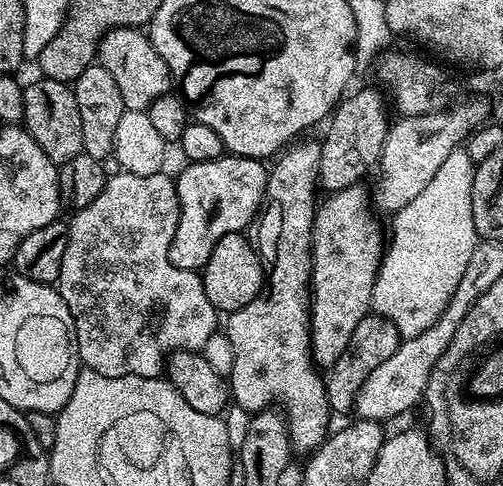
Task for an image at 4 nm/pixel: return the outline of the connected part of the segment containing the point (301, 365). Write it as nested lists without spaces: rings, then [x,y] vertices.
[[[298,140],[289,148],[283,149],[277,155],[276,161],[269,167],[266,175],[266,201],[264,209],[260,214],[260,223],[258,234],[262,237],[262,246],[260,242],[260,254],[268,263],[268,285],[265,287],[264,296],[259,296],[256,300],[252,300],[252,304],[244,304],[244,308],[240,308],[236,313],[229,315],[224,322],[224,333],[228,340],[232,342],[232,349],[235,353],[235,359],[232,363],[232,370],[228,377],[228,389],[233,405],[238,405],[242,410],[250,410],[249,412],[257,412],[263,408],[273,404],[275,407],[281,408],[286,415],[286,423],[290,429],[290,444],[295,451],[306,450],[305,452],[313,452],[322,445],[327,437],[328,429],[326,425],[332,419],[332,411],[328,404],[328,396],[326,395],[326,384],[323,375],[320,373],[319,367],[314,364],[314,357],[310,354],[310,269],[312,268],[312,260],[310,259],[310,241],[312,240],[312,232],[314,231],[314,211],[320,202],[320,187],[318,184],[318,173],[320,172],[320,152],[322,151],[321,141],[302,142]]]

